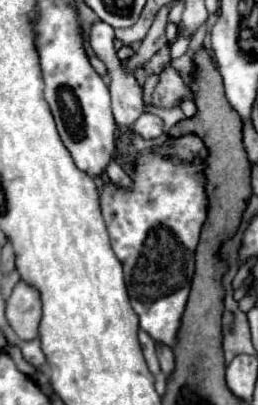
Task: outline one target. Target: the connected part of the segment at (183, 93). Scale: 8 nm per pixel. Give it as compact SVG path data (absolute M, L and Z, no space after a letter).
M166 64L162 72L158 74L158 84L152 92L152 106L156 108L176 108L182 100L194 100L194 92L190 88L190 82L184 84L180 72L172 68L172 64Z

